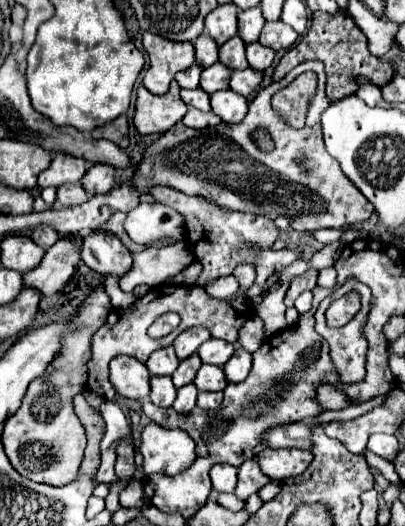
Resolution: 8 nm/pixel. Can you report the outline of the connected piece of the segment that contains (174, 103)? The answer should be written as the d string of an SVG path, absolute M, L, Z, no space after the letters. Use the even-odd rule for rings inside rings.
M176 82L170 84L170 90L164 96L150 94L144 86L138 88L134 126L140 134L162 134L180 122L184 114L186 106L180 102L180 86Z

